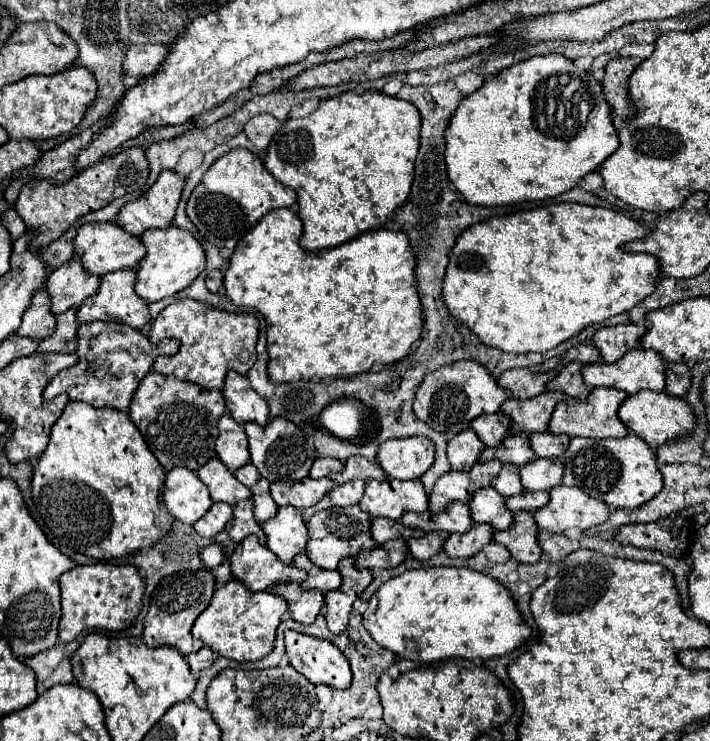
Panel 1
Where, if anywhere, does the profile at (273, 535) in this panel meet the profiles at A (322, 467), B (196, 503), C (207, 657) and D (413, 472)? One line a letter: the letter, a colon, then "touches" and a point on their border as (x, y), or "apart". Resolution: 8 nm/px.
A: apart
B: apart
C: apart
D: apart

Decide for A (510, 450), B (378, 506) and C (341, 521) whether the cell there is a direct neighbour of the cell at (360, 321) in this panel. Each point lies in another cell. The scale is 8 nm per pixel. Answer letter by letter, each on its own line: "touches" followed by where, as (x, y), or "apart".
A: apart
B: apart
C: apart

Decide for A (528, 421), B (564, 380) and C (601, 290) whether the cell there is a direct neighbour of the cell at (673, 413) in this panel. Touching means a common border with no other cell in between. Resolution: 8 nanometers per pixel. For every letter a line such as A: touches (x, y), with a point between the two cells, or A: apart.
A: apart
B: apart
C: apart

